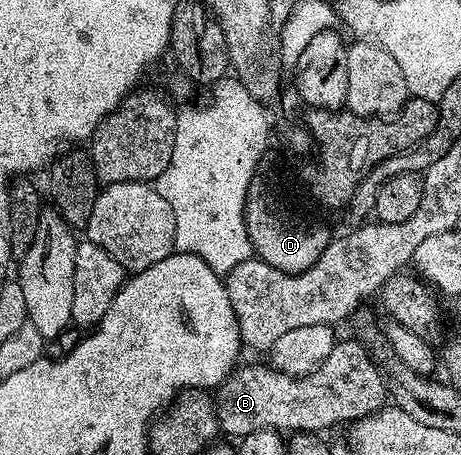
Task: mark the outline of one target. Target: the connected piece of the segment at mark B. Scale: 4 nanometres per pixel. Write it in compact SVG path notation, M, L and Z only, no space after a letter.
M355 339L337 340L330 355L304 377L291 377L268 363L243 365L233 369L214 393L221 430L233 439L250 435L256 429L320 433L331 425L347 426L361 421L386 401L385 374L372 360L368 348Z

